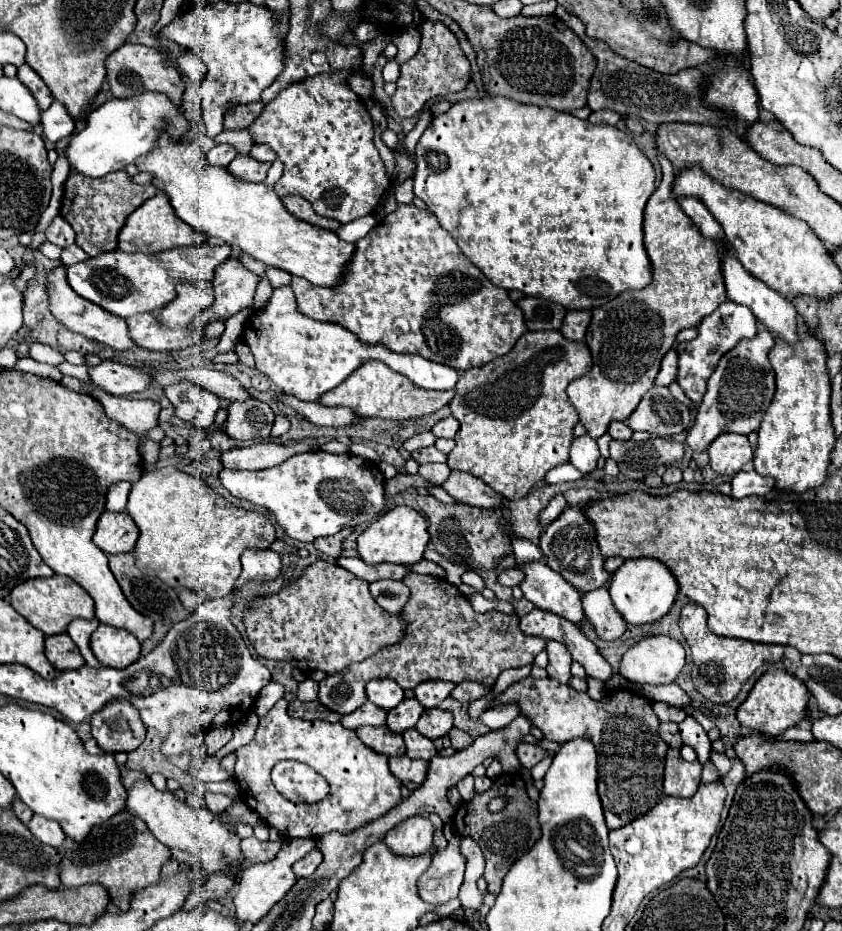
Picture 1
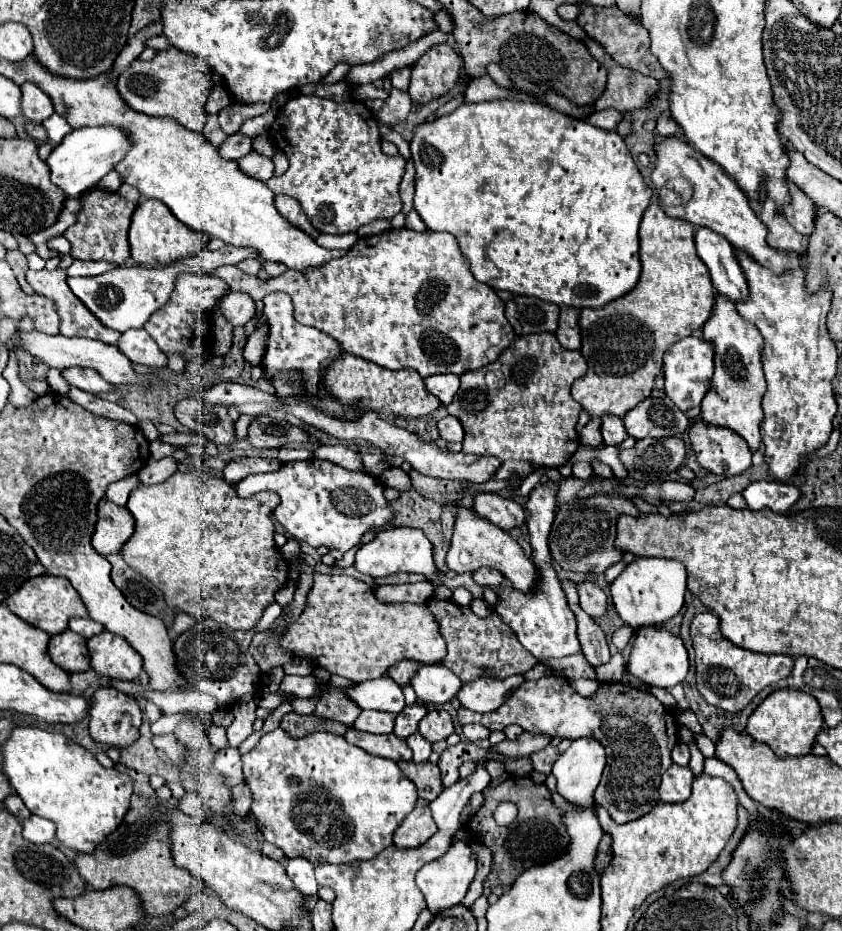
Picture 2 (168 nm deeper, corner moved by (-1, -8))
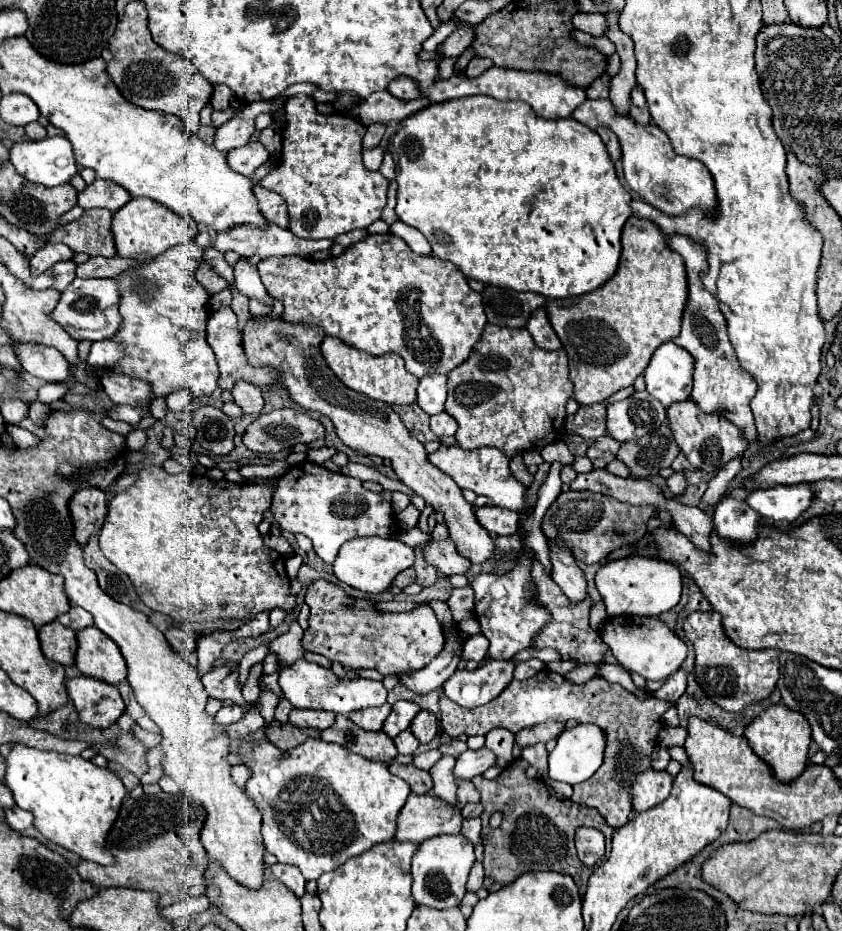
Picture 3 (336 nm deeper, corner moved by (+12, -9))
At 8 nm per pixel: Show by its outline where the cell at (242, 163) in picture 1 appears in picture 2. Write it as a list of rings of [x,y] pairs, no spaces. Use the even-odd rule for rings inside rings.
[[[255,151],[241,157],[237,163],[243,173],[247,173],[249,177],[255,177],[259,181],[269,181],[273,177],[273,161],[265,155],[255,153]]]

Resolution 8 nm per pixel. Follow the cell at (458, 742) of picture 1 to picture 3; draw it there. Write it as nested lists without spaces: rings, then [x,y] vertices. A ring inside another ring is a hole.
[[[428,750],[428,752],[422,752],[422,754],[414,756],[412,764],[418,766],[418,768],[422,768],[422,770],[430,770],[440,760],[440,756],[442,756],[440,750]]]

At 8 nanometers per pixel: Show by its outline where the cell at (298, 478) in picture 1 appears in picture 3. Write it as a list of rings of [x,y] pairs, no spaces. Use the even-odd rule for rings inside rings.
[[[310,460],[290,466],[286,474],[278,478],[254,478],[248,484],[272,486],[272,506],[270,512],[278,526],[292,534],[304,534],[312,540],[314,552],[328,564],[338,556],[338,550],[348,540],[360,536],[384,536],[394,534],[396,520],[392,516],[392,504],[382,494],[374,494],[362,486],[360,480],[332,472]]]

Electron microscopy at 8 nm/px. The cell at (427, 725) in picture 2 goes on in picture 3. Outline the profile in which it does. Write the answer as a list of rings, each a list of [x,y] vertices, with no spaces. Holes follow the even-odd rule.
[[[420,710],[420,712],[416,714],[416,718],[412,720],[410,730],[412,730],[412,734],[414,734],[422,744],[428,744],[428,742],[438,734],[436,716],[430,714],[428,710]]]

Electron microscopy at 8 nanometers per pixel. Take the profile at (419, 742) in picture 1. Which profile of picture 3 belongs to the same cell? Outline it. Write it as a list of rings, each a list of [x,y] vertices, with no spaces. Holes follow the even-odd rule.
[[[404,730],[394,738],[394,744],[400,754],[414,754],[414,750],[418,748],[420,742],[414,738],[414,734],[410,730]]]

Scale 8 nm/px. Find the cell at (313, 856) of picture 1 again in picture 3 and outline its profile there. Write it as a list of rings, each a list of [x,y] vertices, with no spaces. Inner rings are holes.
[[[274,864],[272,866],[272,874],[276,880],[280,880],[284,886],[288,886],[298,898],[302,898],[304,894],[304,886],[306,886],[306,880],[302,876],[302,872],[296,868],[296,866],[290,866],[290,864]]]

